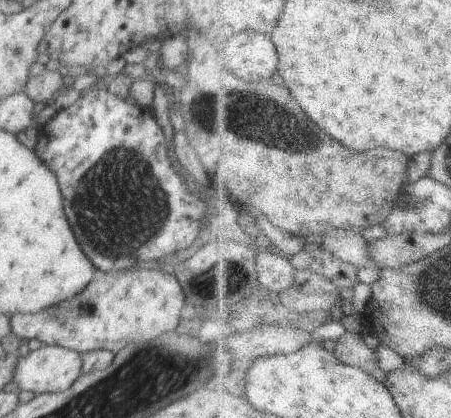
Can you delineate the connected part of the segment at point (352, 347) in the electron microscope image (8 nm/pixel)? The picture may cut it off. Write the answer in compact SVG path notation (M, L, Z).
M347 332L339 341L334 354L339 361L353 367L360 367L373 376L373 373L381 367L381 357L379 357L377 350L373 350L367 345L363 334Z

